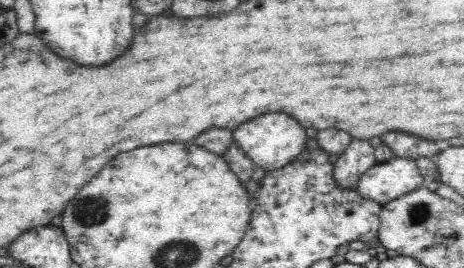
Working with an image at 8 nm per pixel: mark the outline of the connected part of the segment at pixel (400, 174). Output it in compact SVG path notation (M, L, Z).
M394 155L386 162L370 167L355 188L364 198L384 204L415 191L422 183L423 176L416 160Z

